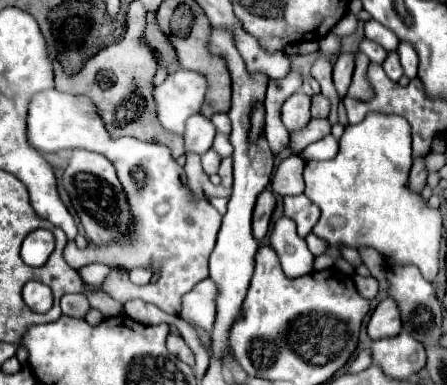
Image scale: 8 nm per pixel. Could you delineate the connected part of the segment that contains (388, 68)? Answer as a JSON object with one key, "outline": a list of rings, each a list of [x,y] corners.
{"outline":[[[389,53],[389,55],[387,55],[387,59],[385,59],[385,63],[383,63],[383,69],[385,69],[387,77],[393,79],[393,81],[399,81],[399,79],[403,77],[403,67],[401,67],[401,63],[399,63],[399,55],[397,55],[397,53]]]}

